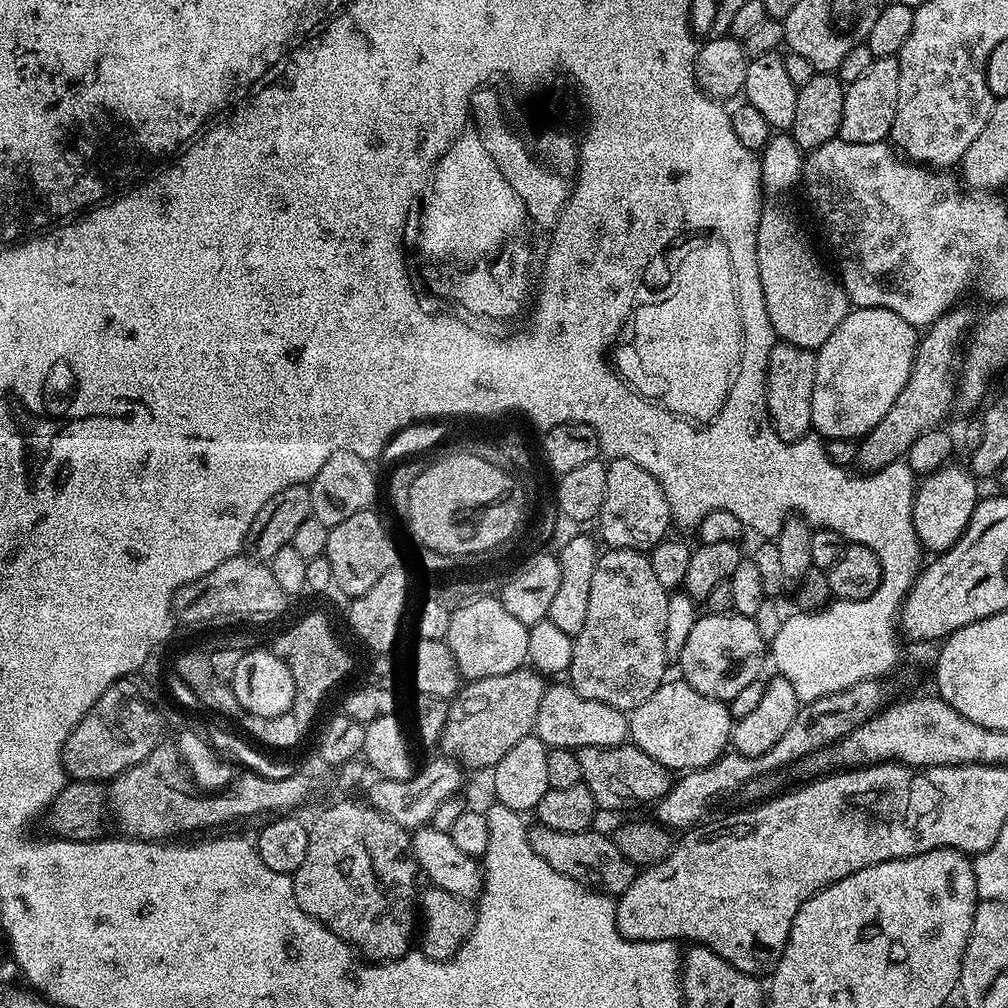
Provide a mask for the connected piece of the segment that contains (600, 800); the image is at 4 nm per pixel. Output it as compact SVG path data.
M631 742L617 746L617 748L586 746L575 749L575 754L578 758L578 766L582 766L582 782L588 787L590 794L594 794L594 802L597 809L600 810L604 810L604 808L640 808L643 804L655 805L664 799L664 795L672 789L674 783L673 773L669 769L654 762L654 758L650 758L650 754L646 754Z

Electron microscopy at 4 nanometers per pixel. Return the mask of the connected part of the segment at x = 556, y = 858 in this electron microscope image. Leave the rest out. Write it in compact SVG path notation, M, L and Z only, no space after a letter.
M533 825L528 832L528 841L548 866L557 870L564 877L578 882L589 891L601 892L604 895L619 896L625 892L636 877L635 865L622 854L615 841L597 830L586 832L562 832Z

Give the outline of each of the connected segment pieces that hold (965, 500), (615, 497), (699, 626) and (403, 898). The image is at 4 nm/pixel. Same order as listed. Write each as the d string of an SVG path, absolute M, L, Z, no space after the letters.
M956 462L945 464L937 472L932 472L919 481L912 517L921 545L927 551L929 548L932 554L939 554L960 540L982 496L982 492L976 489L976 484L977 477L967 467L959 468Z
M612 460L608 464L606 498L602 502L599 524L599 539L604 539L608 548L651 550L669 535L674 513L662 486L645 468L629 460Z
M735 611L700 614L686 638L686 646L682 646L678 664L684 683L698 690L698 694L727 702L750 682L761 679L764 664L766 668L766 643L751 616L737 616Z
M344 800L341 804L332 804L308 828L306 862L302 862L300 869L292 876L293 890L297 896L297 902L307 916L313 916L319 924L325 924L335 936L340 936L347 944L352 945L353 949L365 961L383 962L386 960L398 960L402 956L407 956L410 951L408 943L412 940L412 927L415 929L418 924L418 893L414 886L415 874L418 869L415 860L409 855L411 850L412 837L409 829L398 826L398 822L386 818L379 810L373 808L371 804L367 802L359 804L356 800Z

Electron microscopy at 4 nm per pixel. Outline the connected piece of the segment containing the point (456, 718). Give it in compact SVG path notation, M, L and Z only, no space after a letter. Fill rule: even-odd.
M528 666L520 667L512 673L498 674L494 677L484 677L481 680L465 683L455 697L454 703L449 707L446 730L438 745L439 751L444 751L441 753L447 759L455 760L465 769L491 769L499 760L506 758L510 750L521 747L527 741L524 739L528 735L530 737L533 735L545 689L545 677Z

